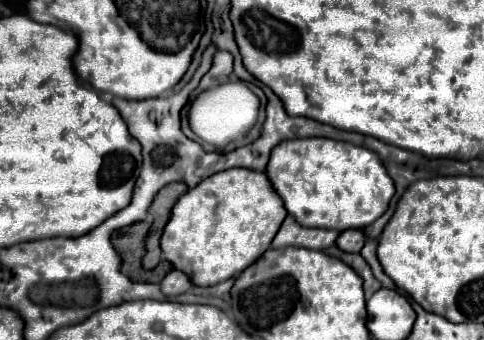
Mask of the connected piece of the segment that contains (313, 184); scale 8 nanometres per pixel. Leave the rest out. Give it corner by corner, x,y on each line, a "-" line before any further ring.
297,138
283,140
271,150
271,158
267,164
267,176
271,180
273,190
285,204
285,210
307,228
327,228
327,230
349,230
349,228
365,228
373,224
389,206
391,196
395,194
395,186
387,170
383,168
377,152
367,150
363,146
355,146
349,142
339,142
331,138

